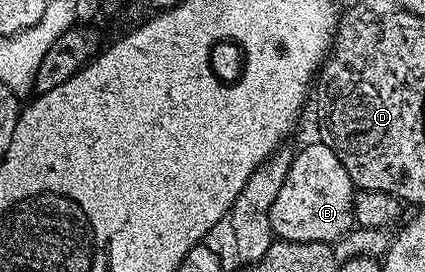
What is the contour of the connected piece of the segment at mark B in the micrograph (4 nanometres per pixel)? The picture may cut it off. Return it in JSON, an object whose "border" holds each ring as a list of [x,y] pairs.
{"border":[[[314,140],[310,146],[305,146],[301,151],[296,151],[293,154],[293,162],[289,165],[289,171],[287,172],[287,180],[283,180],[283,188],[279,188],[279,196],[275,196],[275,204],[271,204],[271,224],[273,225],[274,235],[278,239],[286,242],[331,242],[334,244],[340,243],[341,239],[354,229],[355,223],[353,221],[353,196],[355,193],[355,187],[351,176],[347,172],[347,168],[343,168],[343,164],[339,160],[339,156],[335,156],[335,152],[331,148],[327,148],[324,142],[320,140]]]}

